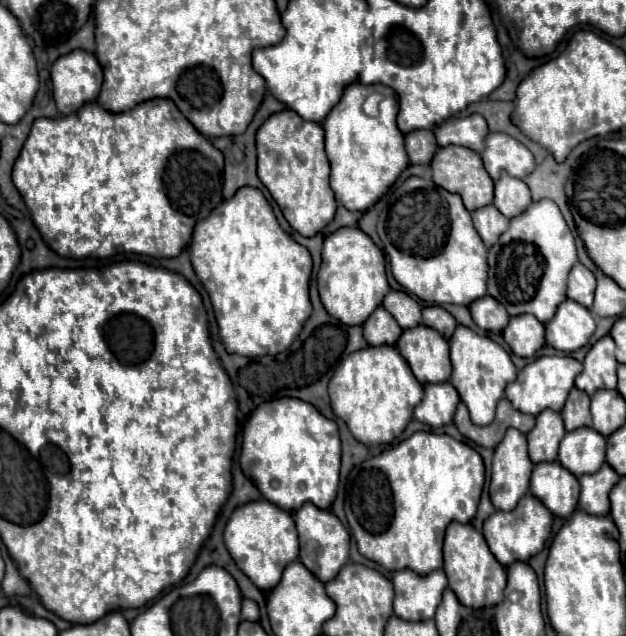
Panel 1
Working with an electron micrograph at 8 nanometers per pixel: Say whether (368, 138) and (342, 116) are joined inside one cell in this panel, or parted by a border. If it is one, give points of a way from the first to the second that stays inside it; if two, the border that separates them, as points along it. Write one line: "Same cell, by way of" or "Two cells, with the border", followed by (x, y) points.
Same cell, by way of (346, 116)

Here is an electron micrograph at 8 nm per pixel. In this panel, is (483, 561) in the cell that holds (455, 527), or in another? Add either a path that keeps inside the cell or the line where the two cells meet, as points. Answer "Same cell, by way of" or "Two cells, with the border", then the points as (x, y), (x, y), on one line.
Same cell, by way of (461, 550), (481, 551)

